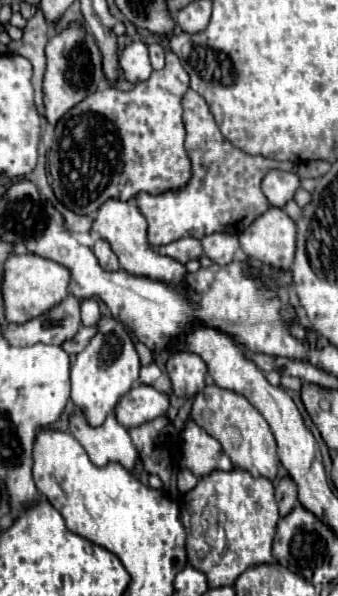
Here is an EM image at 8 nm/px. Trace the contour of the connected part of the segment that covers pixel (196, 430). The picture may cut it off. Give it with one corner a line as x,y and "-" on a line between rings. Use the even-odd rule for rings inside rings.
188,420
180,432
180,466
188,468
196,478
210,474
212,470
232,470
230,458
222,452
222,446
194,420

